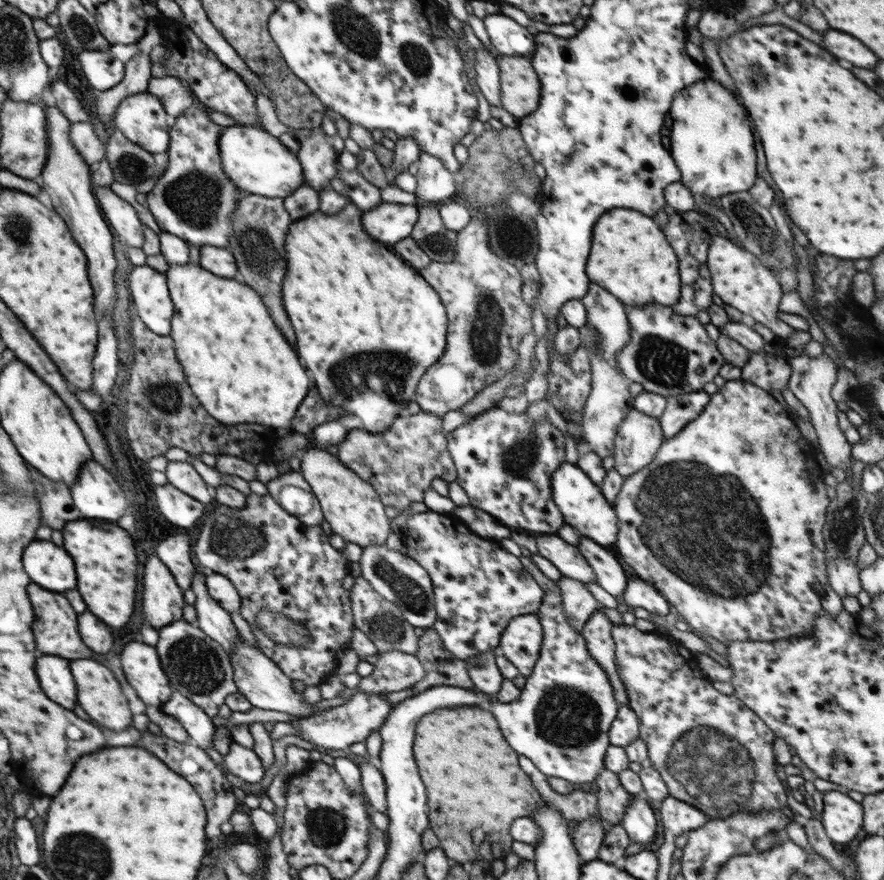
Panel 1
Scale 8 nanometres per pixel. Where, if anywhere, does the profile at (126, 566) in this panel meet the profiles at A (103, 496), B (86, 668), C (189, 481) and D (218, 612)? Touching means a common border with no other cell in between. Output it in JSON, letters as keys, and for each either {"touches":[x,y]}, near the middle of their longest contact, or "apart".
{"A":{"touches":[101,519]},"B":"apart","C":"apart","D":"apart"}

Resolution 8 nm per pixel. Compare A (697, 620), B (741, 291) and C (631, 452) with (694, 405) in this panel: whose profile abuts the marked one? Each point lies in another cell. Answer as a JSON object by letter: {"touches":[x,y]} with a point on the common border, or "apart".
{"A":{"touches":[690,421]},"B":"apart","C":{"touches":[661,428]}}

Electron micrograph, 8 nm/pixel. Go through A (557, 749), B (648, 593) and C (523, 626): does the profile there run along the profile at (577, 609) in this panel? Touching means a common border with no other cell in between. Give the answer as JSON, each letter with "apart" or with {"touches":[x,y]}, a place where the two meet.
{"A":{"touches":[566,616]},"B":"apart","C":"apart"}

